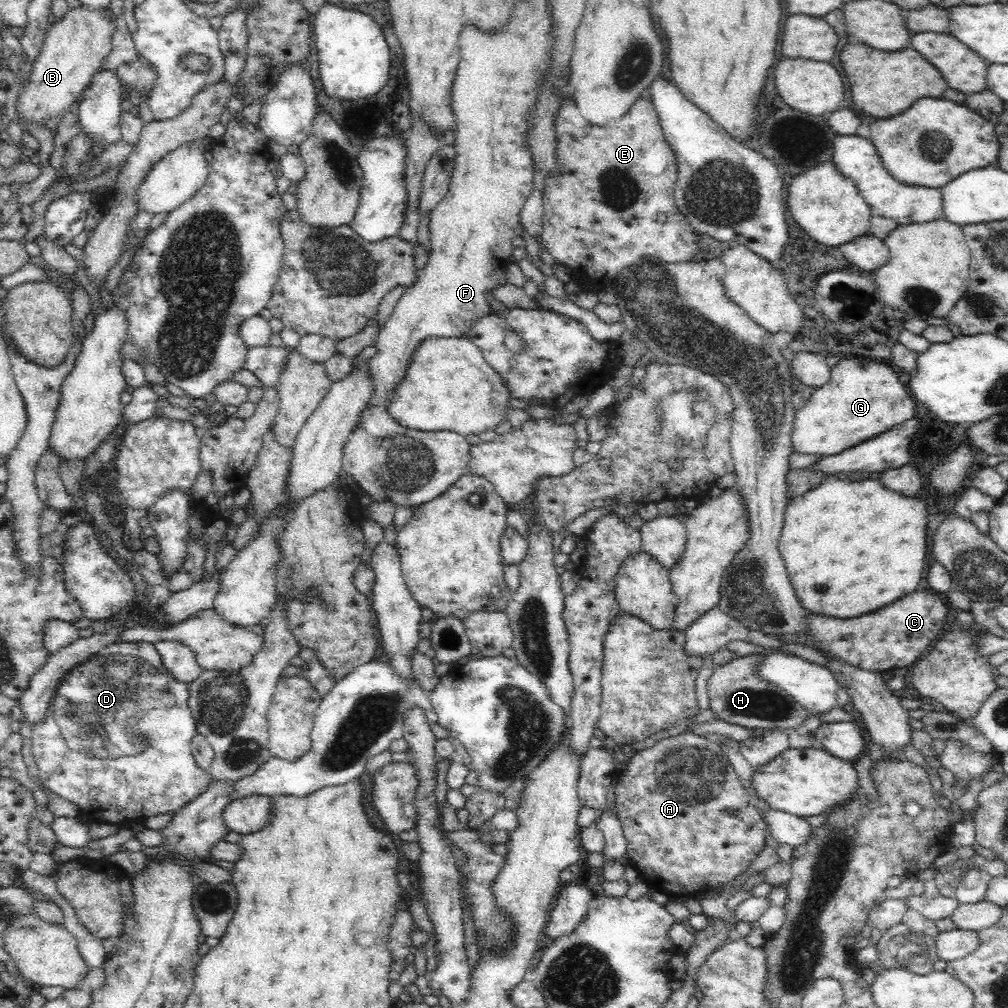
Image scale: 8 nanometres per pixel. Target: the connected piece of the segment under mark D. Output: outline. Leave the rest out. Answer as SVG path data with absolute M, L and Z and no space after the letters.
M146 641L123 642L108 644L102 650L92 654L83 663L74 666L60 681L54 692L53 701L50 702L49 711L42 723L31 728L32 743L30 750L36 760L39 780L54 794L62 796L64 800L76 804L82 812L90 814L94 820L104 823L124 824L136 822L154 814L166 814L172 810L181 809L187 802L193 801L198 794L208 788L212 777L202 767L197 765L191 751L191 740L197 733L197 724L194 720L192 709L189 707L189 683L174 679L172 673L164 667L162 657L154 643Z

